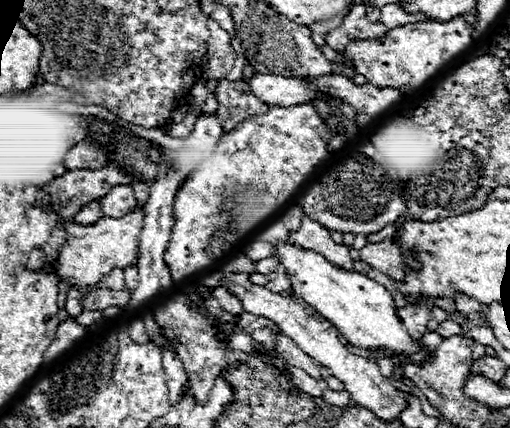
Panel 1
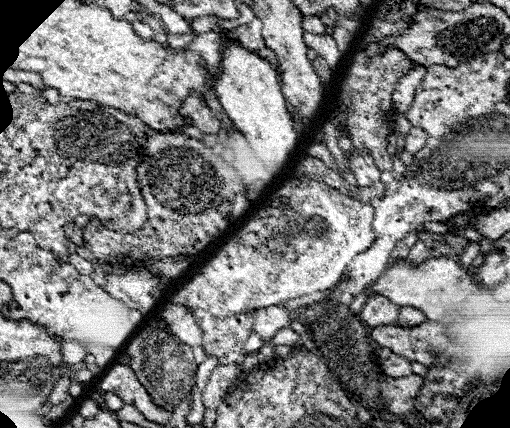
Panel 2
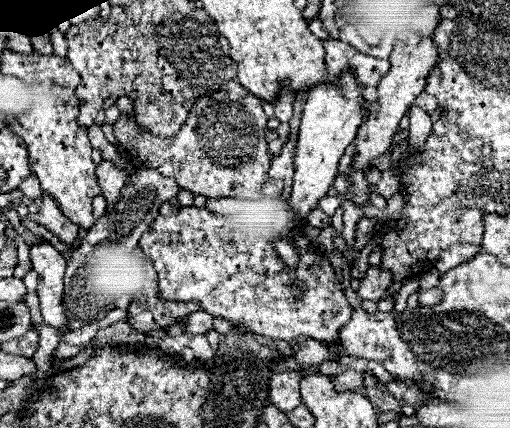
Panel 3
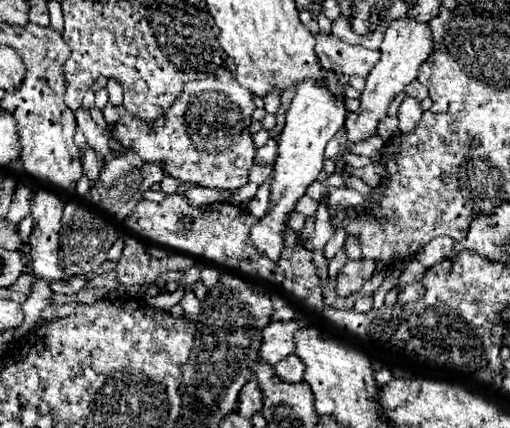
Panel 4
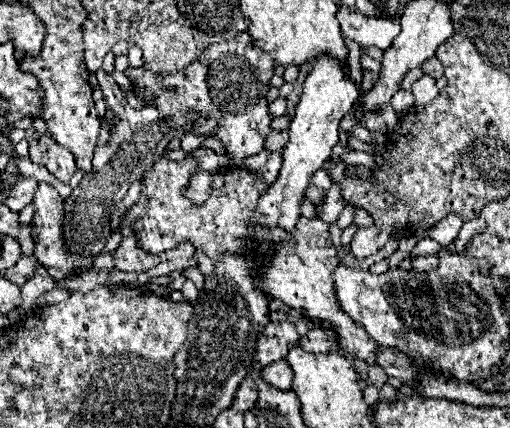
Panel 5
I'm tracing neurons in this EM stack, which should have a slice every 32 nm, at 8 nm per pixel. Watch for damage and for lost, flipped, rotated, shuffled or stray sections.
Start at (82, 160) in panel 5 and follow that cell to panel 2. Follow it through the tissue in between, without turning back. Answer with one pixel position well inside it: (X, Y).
(47, 289)

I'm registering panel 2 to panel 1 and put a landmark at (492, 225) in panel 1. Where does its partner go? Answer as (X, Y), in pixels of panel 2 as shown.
(77, 77)

